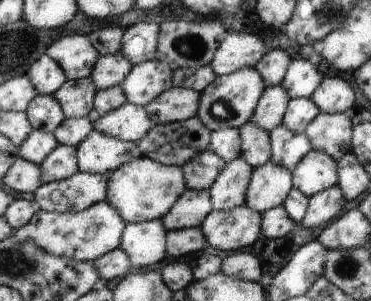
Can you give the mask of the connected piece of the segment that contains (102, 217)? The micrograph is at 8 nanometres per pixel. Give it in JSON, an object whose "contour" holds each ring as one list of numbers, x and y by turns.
{"contour":[[103,201,81,212,47,212,38,208,37,214,27,225,16,231,19,242,35,240,43,250,50,250,55,256,68,256,76,261,96,261,107,253,122,246,128,224,121,212,109,201]]}

